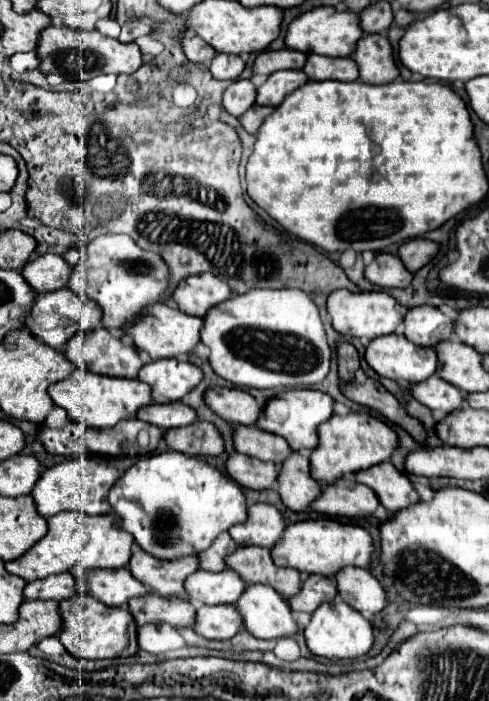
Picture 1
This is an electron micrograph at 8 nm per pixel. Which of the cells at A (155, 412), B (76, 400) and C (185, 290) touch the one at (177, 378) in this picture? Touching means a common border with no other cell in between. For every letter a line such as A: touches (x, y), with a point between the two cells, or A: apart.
A: touches (167, 402)
B: touches (149, 386)
C: apart

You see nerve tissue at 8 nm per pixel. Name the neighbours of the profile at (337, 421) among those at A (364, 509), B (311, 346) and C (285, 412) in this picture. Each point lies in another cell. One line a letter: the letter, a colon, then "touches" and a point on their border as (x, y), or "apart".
A: touches (337, 481)
B: apart
C: touches (318, 432)

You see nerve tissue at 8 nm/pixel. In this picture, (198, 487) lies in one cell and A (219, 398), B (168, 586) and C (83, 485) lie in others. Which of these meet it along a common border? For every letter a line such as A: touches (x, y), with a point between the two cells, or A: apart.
A: apart
B: touches (164, 560)
C: touches (110, 490)

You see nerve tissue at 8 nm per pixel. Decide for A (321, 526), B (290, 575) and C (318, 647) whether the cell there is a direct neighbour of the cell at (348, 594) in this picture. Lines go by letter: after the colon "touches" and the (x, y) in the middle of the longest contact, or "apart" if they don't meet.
A: touches (350, 566)
B: apart
C: touches (354, 608)

